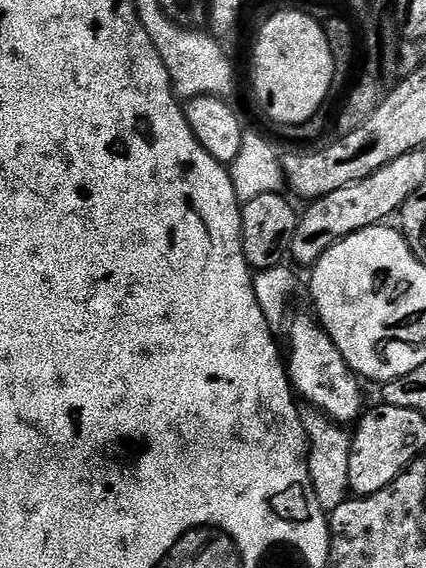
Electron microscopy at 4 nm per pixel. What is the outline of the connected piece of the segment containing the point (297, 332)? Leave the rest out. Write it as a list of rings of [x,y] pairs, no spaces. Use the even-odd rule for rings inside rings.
[[[298,315],[288,323],[290,332],[286,335],[286,343],[290,346],[284,355],[287,371],[290,372],[290,385],[294,388],[299,400],[307,399],[309,406],[322,412],[336,424],[350,425],[363,414],[362,387],[359,376],[346,364],[340,349],[322,330],[317,318]]]

